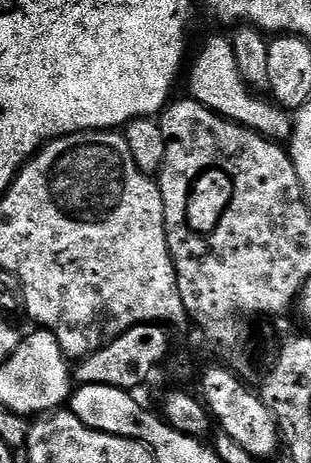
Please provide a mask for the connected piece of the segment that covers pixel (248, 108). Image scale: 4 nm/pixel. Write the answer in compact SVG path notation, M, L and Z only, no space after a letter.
M213 35L198 49L197 56L194 59L192 56L188 64L187 79L188 75L188 94L217 115L222 115L223 118L243 125L251 131L256 131L257 134L272 141L285 141L292 136L293 119L290 112L278 107L268 98L254 93L245 84L243 77L239 77L239 65L235 65L233 44L226 36L224 39L221 35Z

